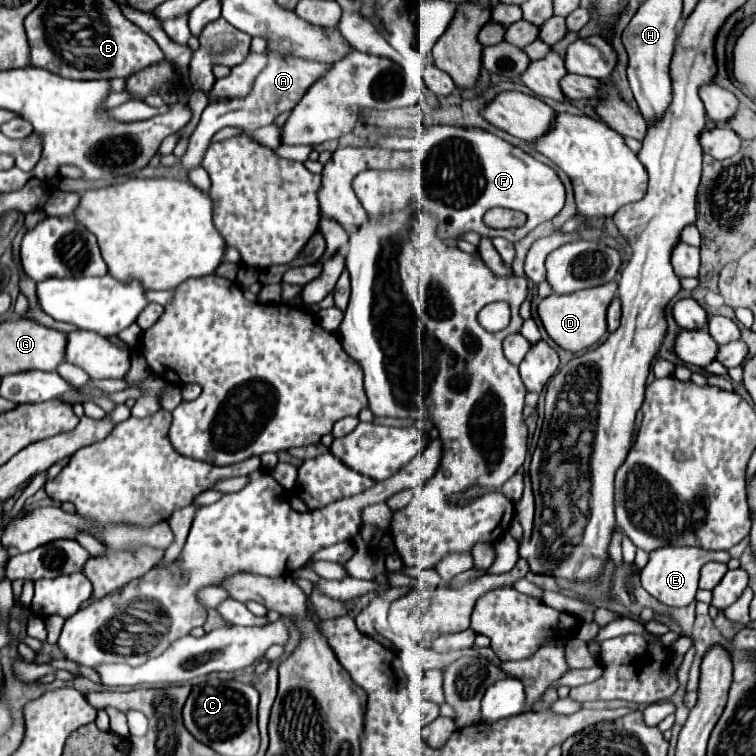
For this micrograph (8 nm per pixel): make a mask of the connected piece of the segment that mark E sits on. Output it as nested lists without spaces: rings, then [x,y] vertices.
[[[662,547],[662,549],[656,549],[654,553],[650,553],[650,559],[642,549],[638,549],[634,563],[640,569],[646,565],[640,571],[640,581],[642,581],[642,587],[652,597],[656,597],[658,601],[662,601],[664,605],[670,605],[670,607],[684,607],[684,605],[690,605],[694,601],[694,597],[696,597],[698,577],[700,577],[702,565],[706,565],[708,561],[728,563],[728,559],[730,557],[728,557],[726,551],[710,553],[710,551],[704,551],[702,547]]]

